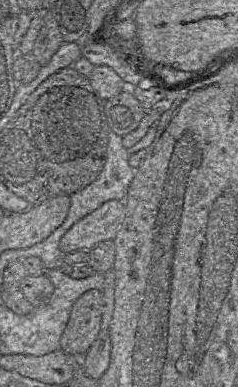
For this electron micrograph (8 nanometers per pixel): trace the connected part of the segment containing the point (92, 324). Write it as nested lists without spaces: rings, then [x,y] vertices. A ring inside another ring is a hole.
[[[101,290],[83,293],[73,304],[60,338],[60,350],[83,356],[98,338],[104,305]]]

